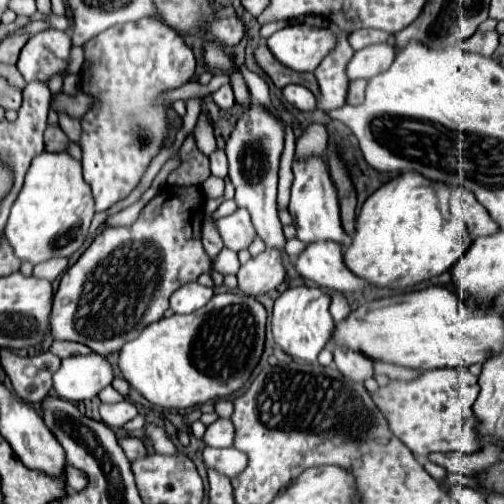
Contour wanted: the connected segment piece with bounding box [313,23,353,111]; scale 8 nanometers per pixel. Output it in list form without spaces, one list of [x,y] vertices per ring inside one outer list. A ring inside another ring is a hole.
[[[335,23],[329,25],[329,31],[335,33],[337,43],[329,51],[329,55],[319,63],[317,71],[313,71],[319,83],[319,97],[317,97],[319,111],[331,111],[345,105],[347,85],[349,85],[345,67],[353,55],[353,49],[347,41],[347,33],[341,31]]]

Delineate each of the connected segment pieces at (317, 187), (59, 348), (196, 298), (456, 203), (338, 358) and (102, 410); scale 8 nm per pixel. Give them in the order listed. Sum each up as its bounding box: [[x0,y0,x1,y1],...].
[[289,157,351,247],[49,341,91,359],[171,283,213,313],[449,187,499,237],[333,345,373,381],[99,401,137,429]]

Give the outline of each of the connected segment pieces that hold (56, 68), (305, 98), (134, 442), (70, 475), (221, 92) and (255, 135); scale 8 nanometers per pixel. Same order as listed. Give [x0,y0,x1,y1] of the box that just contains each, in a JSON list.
[[19,29,71,83],[283,85,315,111],[119,437,147,461],[65,465,87,491],[213,85,235,109],[225,105,285,249]]

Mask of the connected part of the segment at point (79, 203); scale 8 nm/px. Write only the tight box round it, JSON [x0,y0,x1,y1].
[5,151,93,265]

